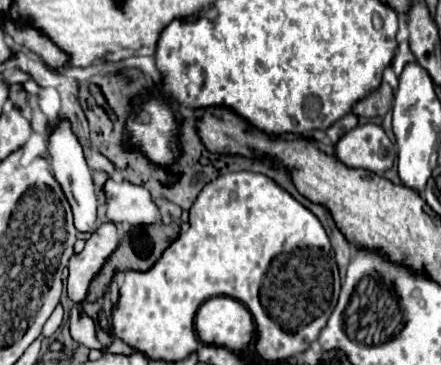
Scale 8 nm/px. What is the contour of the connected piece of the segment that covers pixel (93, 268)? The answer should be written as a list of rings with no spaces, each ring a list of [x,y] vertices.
[[[104,223],[90,235],[82,253],[70,259],[68,297],[74,303],[82,303],[86,299],[90,283],[100,273],[100,269],[104,267],[104,263],[116,251],[118,245],[120,245],[120,235],[116,231],[116,225]]]

